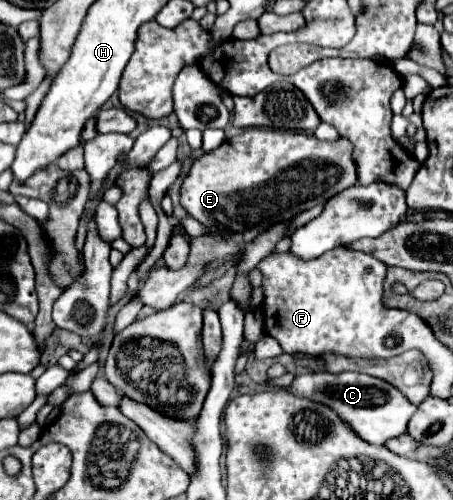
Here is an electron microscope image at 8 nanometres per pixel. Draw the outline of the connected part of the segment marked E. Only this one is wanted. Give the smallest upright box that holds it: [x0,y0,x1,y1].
[138,129,356,311]

